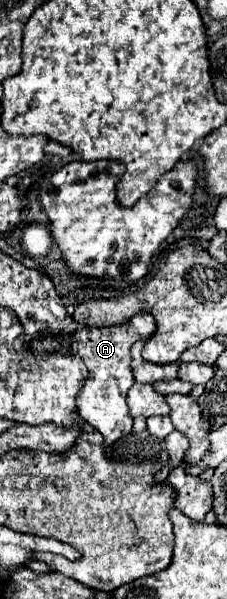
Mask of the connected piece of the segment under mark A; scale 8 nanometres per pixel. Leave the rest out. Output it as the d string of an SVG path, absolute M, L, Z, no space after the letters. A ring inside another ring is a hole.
M136 313L122 325L110 325L106 329L78 329L74 335L38 335L32 341L32 347L38 351L66 351L76 353L82 357L88 369L88 379L84 379L82 391L78 393L78 411L82 419L86 419L98 433L104 435L104 445L112 445L122 435L132 431L132 417L128 413L126 395L128 389L134 385L134 375L130 371L130 349L136 341L154 335L156 323L150 313Z

